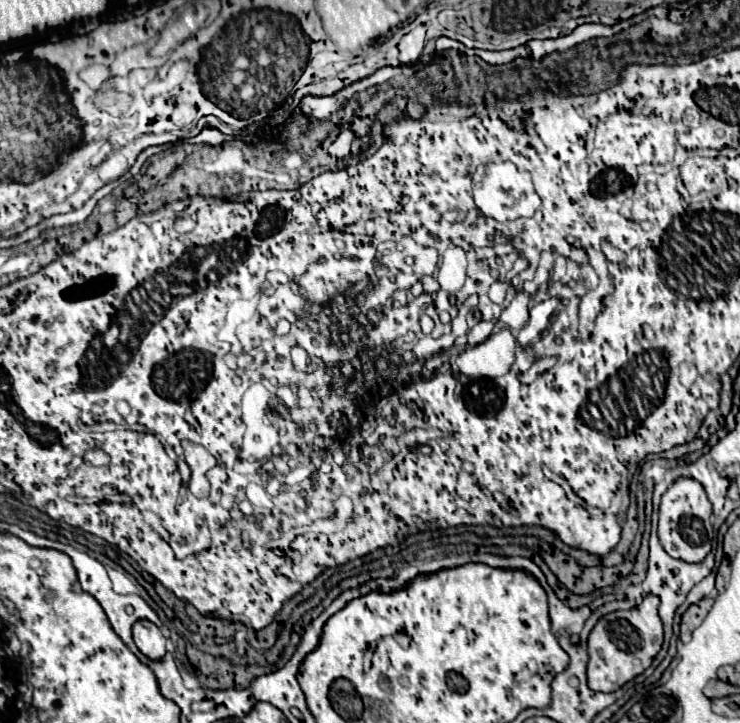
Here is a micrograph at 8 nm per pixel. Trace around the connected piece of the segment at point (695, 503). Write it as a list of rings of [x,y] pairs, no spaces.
[[[679,479],[667,489],[659,509],[659,541],[673,559],[697,563],[707,557],[713,541],[713,527],[711,527],[711,503],[701,483],[693,479]]]

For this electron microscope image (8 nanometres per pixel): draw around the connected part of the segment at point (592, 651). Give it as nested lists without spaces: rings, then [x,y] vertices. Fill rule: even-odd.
[[[647,595],[639,607],[631,611],[615,611],[599,619],[589,635],[589,689],[613,693],[637,675],[641,675],[653,663],[653,657],[661,651],[663,645],[663,623],[657,609],[659,599],[655,595]]]

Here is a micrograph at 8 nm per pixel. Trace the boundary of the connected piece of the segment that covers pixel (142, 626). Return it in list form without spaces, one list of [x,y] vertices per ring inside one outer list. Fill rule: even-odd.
[[[137,621],[133,625],[133,639],[139,651],[149,657],[151,661],[159,661],[167,653],[167,639],[165,635],[149,621]]]

